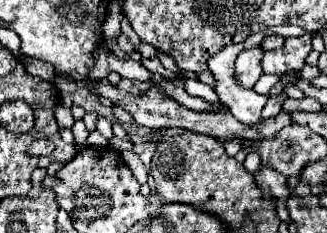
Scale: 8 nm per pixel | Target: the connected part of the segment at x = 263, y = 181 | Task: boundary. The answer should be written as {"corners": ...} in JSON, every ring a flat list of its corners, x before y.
{"corners":[[261,163,259,171,253,175,257,187,263,191,263,193,273,193,273,199,281,199,281,201,287,201,287,195,289,195,289,187,285,185,285,177,275,171,271,165,265,165]]}

